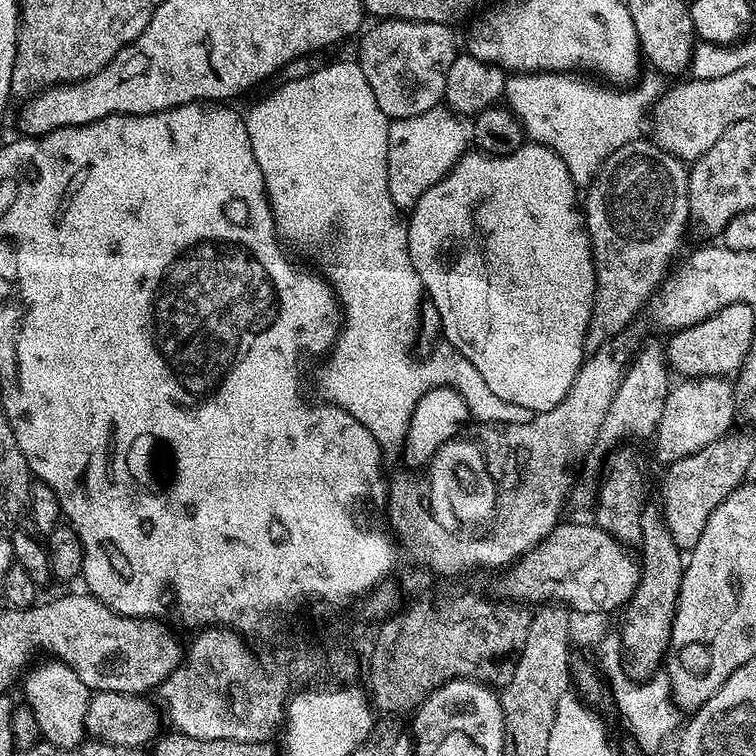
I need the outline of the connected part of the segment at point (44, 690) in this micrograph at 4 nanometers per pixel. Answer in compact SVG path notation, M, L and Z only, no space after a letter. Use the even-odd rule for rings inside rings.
M55 658L45 659L45 664L29 667L23 677L23 703L34 710L41 737L56 748L79 748L85 743L84 715L88 709L90 690L70 666Z

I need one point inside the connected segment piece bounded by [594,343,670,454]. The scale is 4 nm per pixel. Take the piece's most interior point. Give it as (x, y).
(637, 409)

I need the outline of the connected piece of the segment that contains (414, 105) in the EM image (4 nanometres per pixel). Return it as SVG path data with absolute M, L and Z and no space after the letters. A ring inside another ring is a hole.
M381 19L368 33L359 37L360 56L358 63L362 68L366 81L374 92L374 99L382 113L389 121L410 118L418 114L426 114L426 110L437 107L444 100L446 90L446 74L450 74L450 66L458 55L456 36L451 27L438 22L418 22L417 20Z

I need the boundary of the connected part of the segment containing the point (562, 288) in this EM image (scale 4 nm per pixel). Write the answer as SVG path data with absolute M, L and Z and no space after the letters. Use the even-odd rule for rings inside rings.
M526 142L514 150L514 154L505 156L486 156L479 150L469 151L444 175L442 182L430 186L430 190L418 198L406 220L410 262L414 262L414 270L418 270L418 278L424 283L427 299L438 310L443 339L475 366L486 386L490 386L498 398L506 398L506 402L514 402L514 406L526 406L526 410L534 414L550 410L558 406L562 398L566 398L586 359L584 342L596 293L596 271L593 268L592 246L588 242L588 229L582 223L582 208L576 195L577 186L570 178L562 158L558 158L558 154L546 146Z

